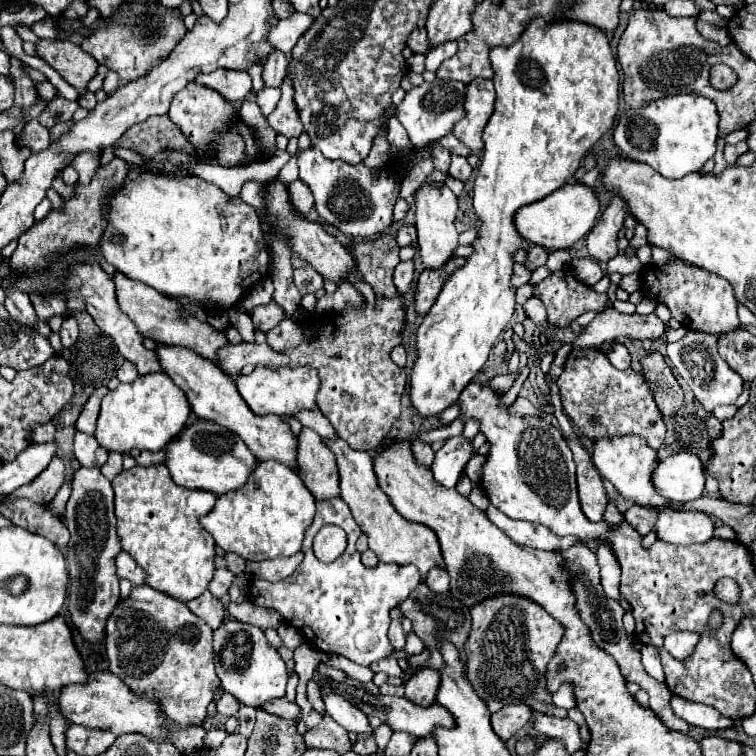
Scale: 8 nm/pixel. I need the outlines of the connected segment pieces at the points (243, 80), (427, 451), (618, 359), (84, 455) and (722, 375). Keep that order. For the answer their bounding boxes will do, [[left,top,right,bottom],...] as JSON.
[[195,70,253,102],[411,440,435,468],[605,342,631,368],[73,432,107,466],[667,330,743,412]]

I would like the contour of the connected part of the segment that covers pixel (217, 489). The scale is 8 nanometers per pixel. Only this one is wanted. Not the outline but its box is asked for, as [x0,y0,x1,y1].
[167,420,257,494]

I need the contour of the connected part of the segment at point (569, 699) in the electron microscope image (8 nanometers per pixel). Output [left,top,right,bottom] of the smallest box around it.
[553,684,575,710]

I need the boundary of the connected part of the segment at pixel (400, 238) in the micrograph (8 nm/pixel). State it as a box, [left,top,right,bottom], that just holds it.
[397,226,417,246]

